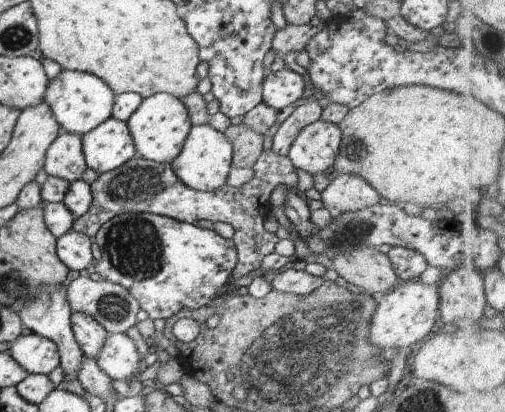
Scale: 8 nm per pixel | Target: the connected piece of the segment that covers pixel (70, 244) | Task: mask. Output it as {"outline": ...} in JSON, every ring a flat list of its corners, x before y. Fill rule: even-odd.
{"outline":[[71,229,56,242,56,251,58,259,69,270,83,271,87,270,89,265,94,264,93,247,91,239,82,232]]}

